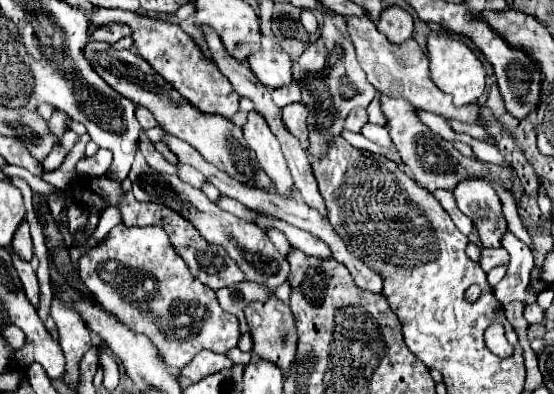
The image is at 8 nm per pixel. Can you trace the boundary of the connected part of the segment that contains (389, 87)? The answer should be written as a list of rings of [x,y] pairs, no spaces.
[[[357,16],[347,18],[347,28],[351,34],[351,40],[357,50],[357,60],[361,68],[367,74],[367,80],[375,86],[379,94],[391,96],[391,98],[405,98],[411,102],[417,110],[427,110],[431,114],[437,114],[445,120],[459,120],[465,124],[479,124],[487,128],[487,124],[481,118],[481,108],[477,104],[467,104],[467,106],[455,106],[451,102],[449,94],[443,94],[429,76],[429,58],[421,50],[419,54],[419,44],[415,38],[405,40],[403,44],[391,44],[387,38],[377,30],[377,26],[371,20],[361,20]]]

